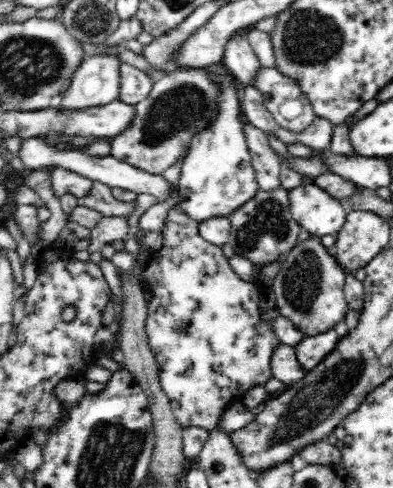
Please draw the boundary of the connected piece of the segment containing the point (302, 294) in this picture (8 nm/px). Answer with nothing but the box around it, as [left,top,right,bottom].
[270,237,350,336]

